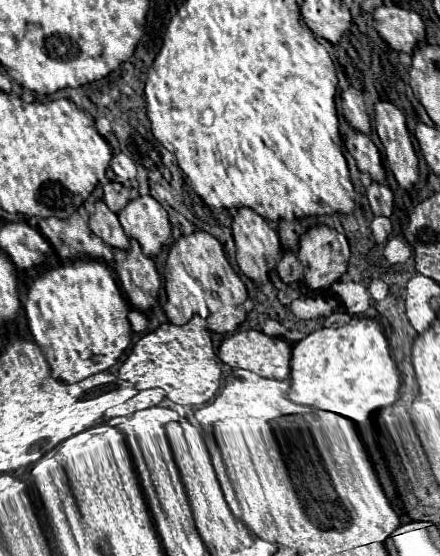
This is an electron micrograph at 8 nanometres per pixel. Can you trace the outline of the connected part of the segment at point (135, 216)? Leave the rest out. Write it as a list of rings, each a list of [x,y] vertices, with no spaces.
[[[150,195],[130,201],[118,213],[118,219],[124,227],[124,233],[136,239],[148,257],[158,255],[164,241],[172,233],[166,209]]]

